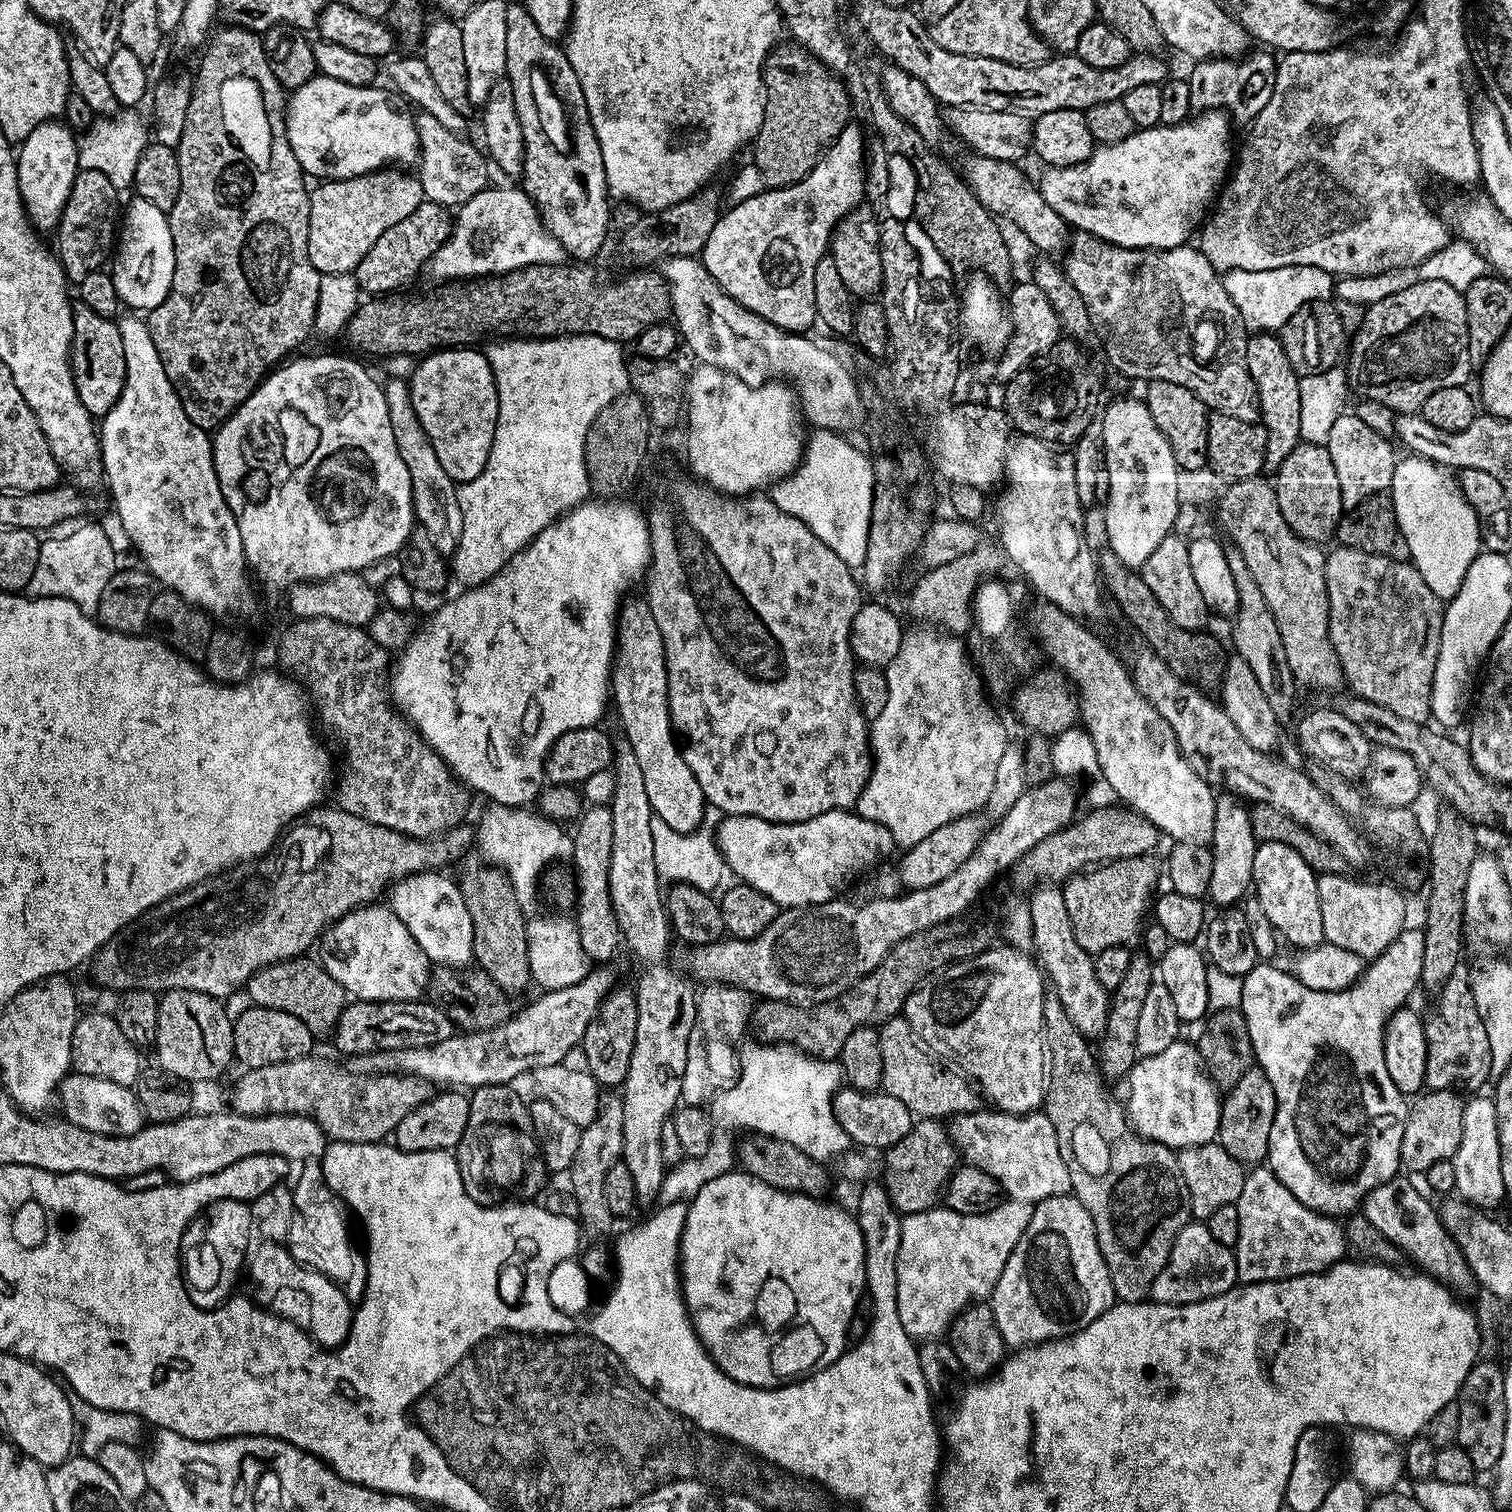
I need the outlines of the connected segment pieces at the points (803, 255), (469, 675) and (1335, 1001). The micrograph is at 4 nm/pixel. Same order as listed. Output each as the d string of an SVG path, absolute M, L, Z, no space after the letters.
M849 122L831 146L825 148L820 161L814 170L810 170L810 174L806 174L806 178L794 182L789 188L767 189L740 205L729 207L714 226L710 238L706 238L702 253L706 270L710 270L714 282L718 282L720 289L734 298L734 302L761 316L766 322L787 332L807 333L807 328L817 323L814 270L829 251L837 224L855 213L852 211L859 206L860 199L865 199L865 159L864 132L856 122Z
M592 498L583 504L576 505L575 508L570 512L564 513L560 519L554 521L550 526L546 526L546 530L542 530L538 535L533 538L533 540L524 547L522 552L514 554L510 558L510 562L506 562L506 566L502 566L502 570L498 570L498 574L492 579L487 580L484 584L479 584L476 588L470 588L461 591L461 596L456 596L453 598L449 604L444 604L436 613L432 616L432 621L429 624L422 623L415 629L411 634L411 640L402 651L399 653L400 661L395 661L394 667L390 672L390 700L393 705L407 719L410 721L413 728L419 732L422 739L427 742L430 747L433 748L440 755L440 757L448 763L449 768L452 770L452 775L455 779L459 780L465 788L471 790L473 793L481 792L484 796L489 796L490 799L496 803L496 806L507 806L509 809L516 810L521 806L528 806L528 804L539 797L542 789L545 787L546 781L544 777L544 762L548 757L548 752L555 744L555 740L559 738L560 735L566 734L567 731L578 730L580 727L590 727L596 726L601 723L599 721L604 716L604 707L609 707L610 704L610 681L612 679L612 657L616 654L616 618L620 611L620 605L625 599L627 590L631 584L636 584L645 579L646 573L648 571L649 564L652 563L652 543L650 542L650 530L648 529L648 521L646 519L645 513L640 512L632 504L623 504L625 501L620 498Z
M1409 927L1398 934L1390 946L1381 956L1375 957L1365 967L1360 979L1356 983L1344 988L1340 992L1323 992L1322 990L1310 990L1300 980L1292 975L1291 971L1275 968L1272 962L1260 962L1242 977L1242 1002L1239 1009L1246 1018L1246 1026L1250 1030L1250 1042L1255 1063L1264 1071L1266 1078L1270 1078L1270 1086L1274 1086L1274 1098L1276 1099L1276 1113L1274 1114L1274 1126L1270 1126L1270 1146L1268 1147L1267 1167L1272 1173L1310 1210L1333 1218L1344 1218L1355 1213L1363 1205L1364 1199L1382 1182L1391 1180L1401 1171L1400 1151L1402 1150L1402 1130L1406 1130L1406 1118L1408 1117L1409 1101L1400 1093L1398 1086L1390 1078L1386 1070L1386 1058L1384 1057L1384 1024L1388 1017L1395 1014L1399 1008L1409 1003L1408 995L1418 988L1420 975L1422 974L1423 940L1424 934L1419 927Z

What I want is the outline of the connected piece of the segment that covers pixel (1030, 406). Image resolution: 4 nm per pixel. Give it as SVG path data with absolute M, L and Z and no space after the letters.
M1071 338L1057 340L1050 350L1046 350L1040 356L1035 356L1027 366L1020 371L1015 378L1007 381L1002 407L1012 421L1013 429L1021 436L1033 436L1039 440L1045 440L1049 446L1061 446L1060 444L1075 445L1076 441L1085 435L1084 432L1093 424L1098 416L1100 404L1100 380L1088 361L1088 356L1083 352L1081 345Z

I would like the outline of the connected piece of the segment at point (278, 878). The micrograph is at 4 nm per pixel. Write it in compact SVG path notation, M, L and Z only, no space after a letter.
M317 806L310 812L305 812L303 817L284 829L278 843L273 847L267 856L259 860L249 860L245 863L238 864L234 868L234 874L228 871L220 873L220 882L212 884L212 890L204 892L198 900L192 904L186 904L178 910L170 912L158 912L158 916L152 920L149 912L143 912L134 922L130 922L122 931L116 932L114 938L110 938L101 946L96 955L90 961L92 967L91 979L99 984L101 989L108 988L113 994L129 992L130 990L150 990L157 994L173 992L174 990L198 990L198 994L210 994L217 998L232 996L236 991L243 989L258 970L262 970L271 964L277 964L283 960L295 960L303 957L304 952L312 943L319 941L324 935L324 929L335 920L343 918L347 912L353 912L356 908L362 908L370 904L377 903L381 899L380 895L387 893L392 885L404 880L407 876L417 876L423 872L435 872L437 870L447 869L447 864L452 864L455 860L460 860L467 854L471 848L474 848L474 828L468 825L468 822L461 822L458 827L451 828L449 832L443 832L441 836L434 837L433 840L419 840L410 838L406 834L398 834L398 830L390 830L386 826L378 826L374 822L366 822L366 818L358 818L349 812L343 812L338 806L324 808Z

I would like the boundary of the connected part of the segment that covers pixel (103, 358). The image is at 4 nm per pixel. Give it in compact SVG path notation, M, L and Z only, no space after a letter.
M80 306L73 311L74 334L72 335L72 377L93 418L103 418L118 402L126 382L126 350L122 350L122 334L119 323L111 316L94 314L94 310Z

